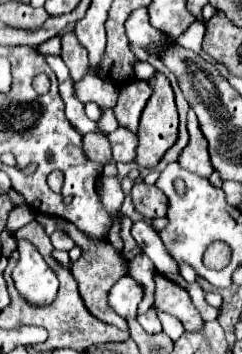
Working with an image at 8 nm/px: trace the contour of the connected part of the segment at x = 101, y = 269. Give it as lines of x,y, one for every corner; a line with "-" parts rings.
36,215
36,219
44,225
44,229
46,229
48,235
50,235
52,231
56,231
56,229
64,229
64,231
74,239
74,243
76,243
78,247
82,247
82,257
70,265
70,271
72,271
74,279
78,281
80,297
84,299
86,309
88,309
96,319
100,319
100,321
104,321
104,323
108,323
108,325
116,325
118,329
126,329
126,325
128,325
126,319
122,319
120,315
116,315
116,313
108,307
108,303
106,303
106,295
108,295
110,287
112,287
120,277
124,277
124,273
126,273
126,257
124,257
120,251
116,251
110,243
106,243
106,241
100,241
100,243
98,243
96,239
90,239
86,233
78,231
72,223
68,223
68,221
64,221
64,219
50,217
50,215

